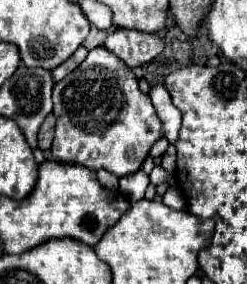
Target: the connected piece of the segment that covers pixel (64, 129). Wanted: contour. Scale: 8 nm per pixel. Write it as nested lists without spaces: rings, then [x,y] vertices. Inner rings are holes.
[[[104,47],[92,49],[80,67],[54,85],[52,101],[56,115],[52,155],[62,163],[74,161],[92,171],[106,169],[124,177],[142,167],[152,143],[162,137],[160,119],[150,97],[138,89],[136,75]]]

